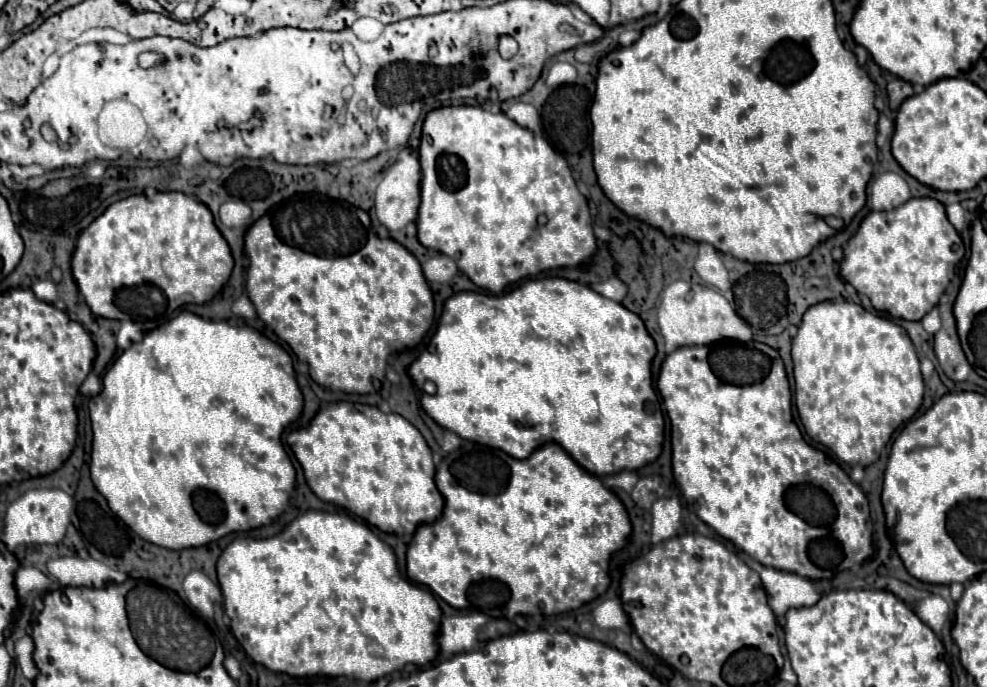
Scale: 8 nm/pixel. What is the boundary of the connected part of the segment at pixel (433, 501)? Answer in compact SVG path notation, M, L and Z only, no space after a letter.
M329 403L319 409L307 427L291 431L287 445L301 463L307 485L319 499L347 509L385 533L413 535L421 523L433 523L441 515L443 497L433 481L435 465L431 449L423 435L397 413L381 413L377 407L363 403Z

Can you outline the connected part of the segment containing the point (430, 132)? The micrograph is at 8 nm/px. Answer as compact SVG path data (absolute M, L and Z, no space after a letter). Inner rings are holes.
M459 105L459 107L439 107L427 113L423 121L423 133L421 133L421 145L419 145L419 163L421 163L421 205L417 213L417 229L419 229L419 241L421 245L435 249L451 259L457 257L457 267L481 289L487 289L491 293L501 293L507 285L535 275L545 269L557 269L557 267L577 267L581 265L587 257L591 257L597 249L595 245L595 235L591 227L591 215L587 207L587 199L579 193L579 207L577 207L577 185L573 179L573 173L569 175L569 165L567 161L551 149L551 145L535 135L533 131L517 125L503 113L489 113L481 107L471 107L471 105Z

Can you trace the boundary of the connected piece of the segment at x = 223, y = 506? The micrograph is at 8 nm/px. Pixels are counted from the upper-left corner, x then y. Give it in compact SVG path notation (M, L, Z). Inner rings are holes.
M183 311L165 325L149 331L139 343L133 343L129 349L125 349L103 375L103 391L89 401L89 417L93 427L93 451L89 463L91 481L97 487L97 491L107 499L109 509L117 517L121 517L127 523L127 527L131 527L141 539L165 549L201 547L225 537L227 533L261 527L279 513L283 513L285 505L289 503L289 495L295 487L295 469L287 453L283 451L279 439L281 431L301 415L301 409L303 395L293 375L291 357L281 345L269 341L265 335L251 327L231 327L225 321L203 319L195 313Z

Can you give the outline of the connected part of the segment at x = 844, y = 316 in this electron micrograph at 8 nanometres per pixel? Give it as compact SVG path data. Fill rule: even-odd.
M823 301L809 307L793 337L793 377L795 405L805 433L831 449L843 463L867 467L879 459L895 429L909 421L923 401L923 379L913 343L901 325L871 315L851 301Z

